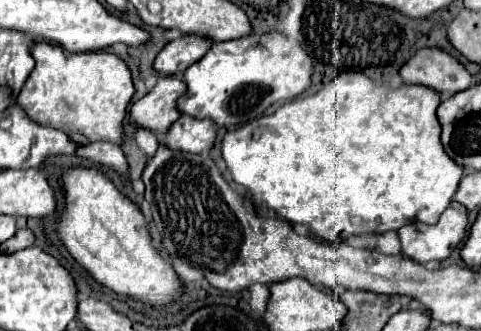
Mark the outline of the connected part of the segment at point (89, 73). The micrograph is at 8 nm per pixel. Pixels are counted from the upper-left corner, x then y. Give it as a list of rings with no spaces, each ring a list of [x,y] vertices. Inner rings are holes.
[[[48,41],[34,43],[30,49],[36,67],[22,87],[16,103],[34,123],[64,131],[76,145],[94,141],[122,141],[122,121],[134,95],[132,75],[126,63],[108,51],[66,53]]]

